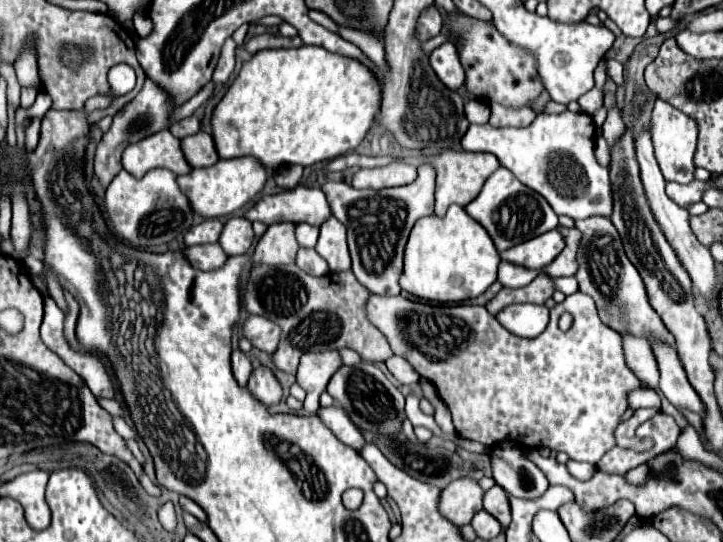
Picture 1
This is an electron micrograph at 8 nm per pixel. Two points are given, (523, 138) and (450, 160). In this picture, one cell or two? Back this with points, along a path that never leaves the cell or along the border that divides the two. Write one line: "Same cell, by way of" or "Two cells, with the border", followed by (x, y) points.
Two cells, with the border (465, 151), (493, 153), (493, 155), (497, 156), (497, 159), (499, 159), (502, 166)

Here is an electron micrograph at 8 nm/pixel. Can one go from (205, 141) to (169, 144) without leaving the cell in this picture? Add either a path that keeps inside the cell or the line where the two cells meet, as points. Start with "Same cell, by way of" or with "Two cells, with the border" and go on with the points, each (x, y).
Two cells, with the border (181, 139), (181, 147), (183, 153), (185, 154), (185, 159), (187, 159), (187, 163), (189, 163), (189, 165), (192, 168)

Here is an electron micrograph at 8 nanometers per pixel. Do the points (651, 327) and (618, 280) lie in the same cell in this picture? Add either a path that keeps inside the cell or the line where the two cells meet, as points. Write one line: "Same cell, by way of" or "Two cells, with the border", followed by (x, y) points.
Same cell, by way of (638, 304)

